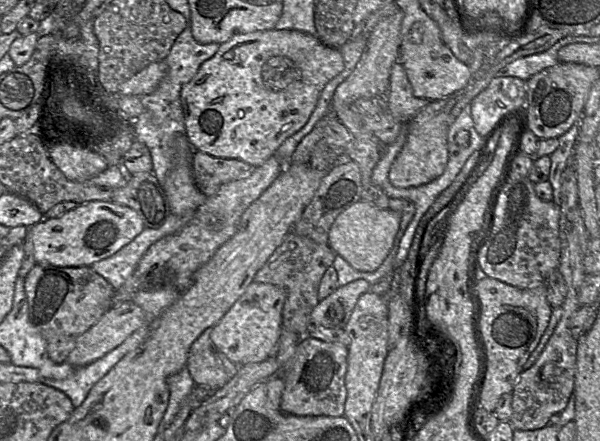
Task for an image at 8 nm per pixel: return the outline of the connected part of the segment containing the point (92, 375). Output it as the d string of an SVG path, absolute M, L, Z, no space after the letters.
M145 314L145 325L143 328L138 328L135 332L133 332L129 337L127 337L120 345L116 348L105 354L103 357L95 360L94 362L86 365L84 367L76 368L74 373L70 375L68 378L63 380L54 380L50 378L41 379L41 383L51 386L65 395L67 395L74 408L80 406L82 402L86 399L88 393L91 388L97 383L102 377L104 377L108 371L127 353L136 349L146 338L151 325L151 319L147 320Z

